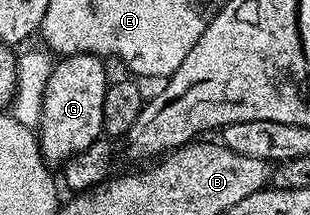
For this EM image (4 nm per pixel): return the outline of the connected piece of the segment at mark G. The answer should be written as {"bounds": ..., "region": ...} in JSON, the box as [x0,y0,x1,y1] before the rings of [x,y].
{"bounds":[37,52,109,165],"region":[[[82,52],[76,56],[64,56],[52,67],[37,129],[39,149],[48,165],[66,164],[104,135],[103,111],[109,77],[103,64],[106,63],[100,57]]]}

